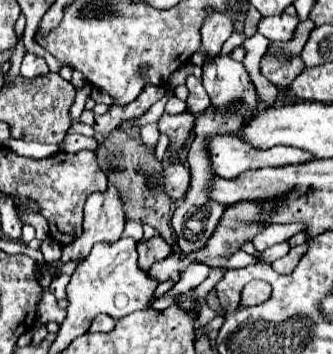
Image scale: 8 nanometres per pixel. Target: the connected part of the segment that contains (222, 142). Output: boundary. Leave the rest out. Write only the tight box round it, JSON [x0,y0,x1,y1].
[209,135,313,179]

